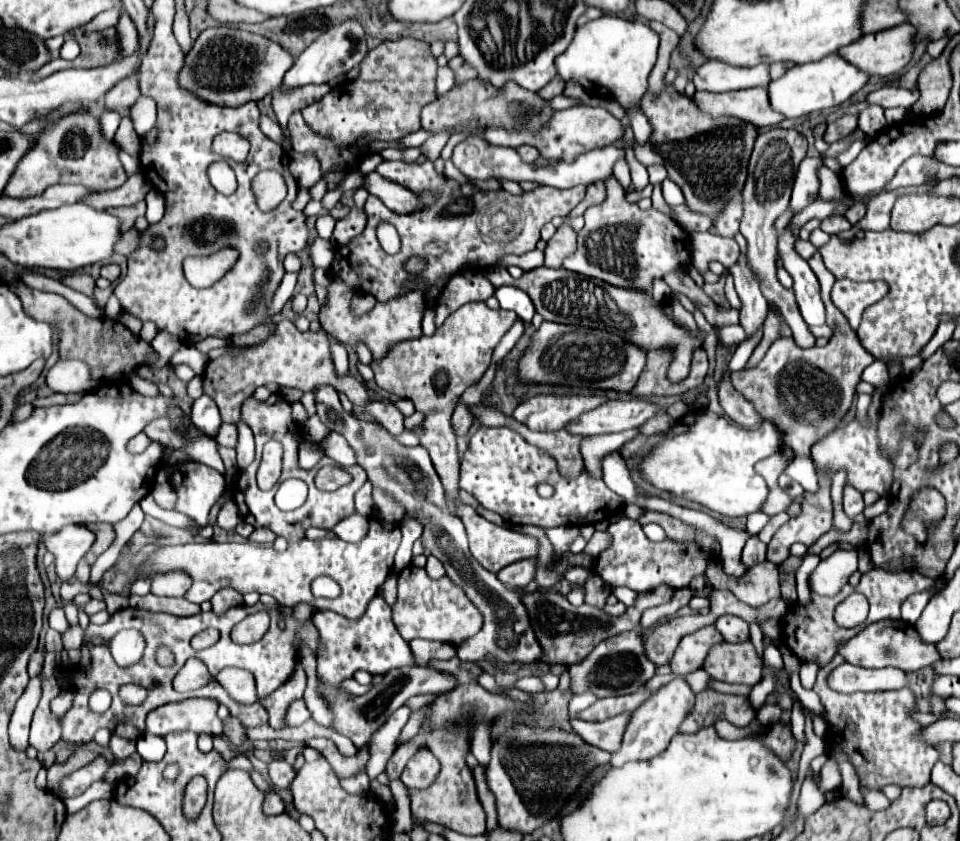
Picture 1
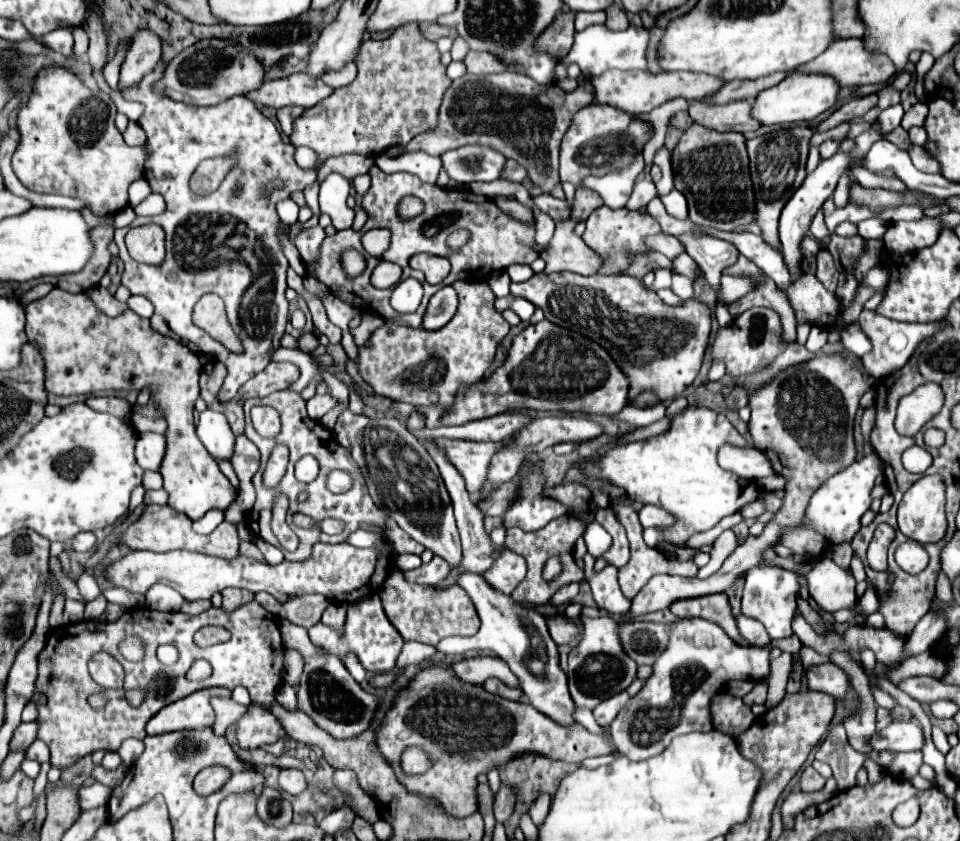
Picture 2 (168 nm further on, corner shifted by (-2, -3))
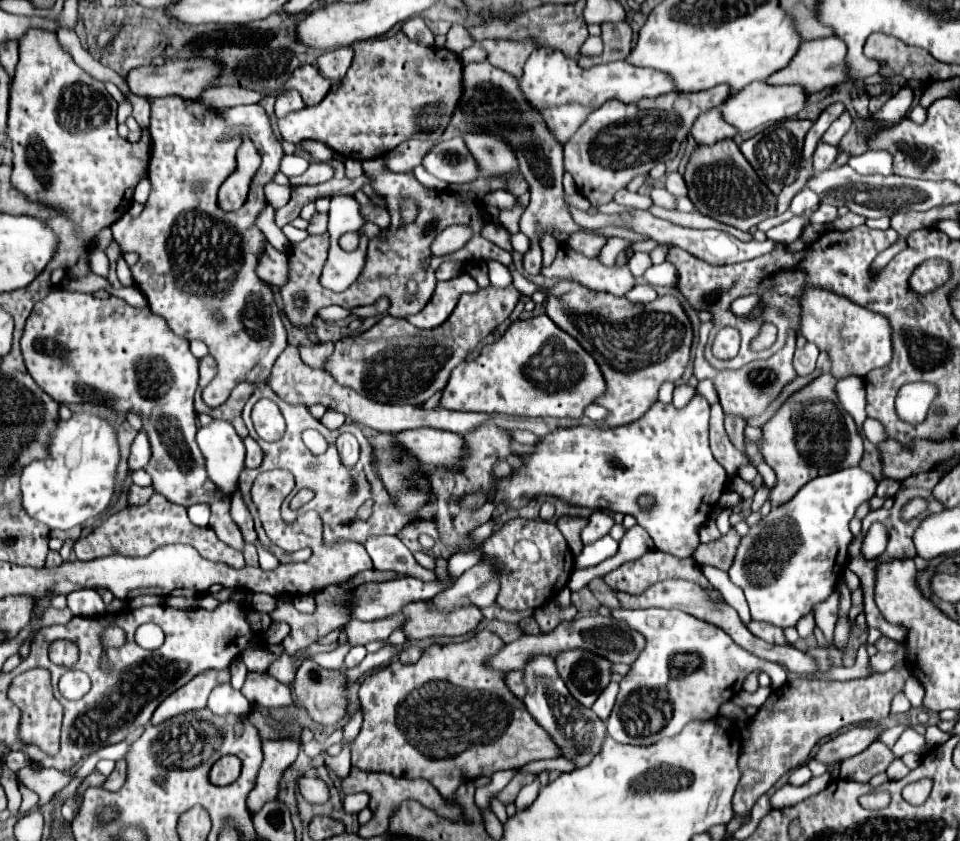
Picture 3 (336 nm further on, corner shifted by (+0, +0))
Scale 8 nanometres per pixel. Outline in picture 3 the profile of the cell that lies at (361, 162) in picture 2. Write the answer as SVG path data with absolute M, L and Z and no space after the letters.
M310 163L310 167L298 175L298 177L290 177L290 185L318 185L324 183L328 179L332 179L334 171L328 163Z

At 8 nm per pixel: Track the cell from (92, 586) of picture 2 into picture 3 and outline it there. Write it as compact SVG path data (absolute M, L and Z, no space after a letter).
M80 589L70 593L68 607L80 617L100 617L106 613L106 605L96 589Z

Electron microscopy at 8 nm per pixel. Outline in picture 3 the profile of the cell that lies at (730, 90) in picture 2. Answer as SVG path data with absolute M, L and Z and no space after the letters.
M716 85L696 93L670 91L658 97L644 97L628 105L606 101L600 109L590 113L574 137L564 145L564 169L574 177L576 189L592 207L610 203L614 201L614 193L624 189L634 177L648 175L650 169L664 159L674 159L694 121L702 113L718 109L728 95L730 87Z

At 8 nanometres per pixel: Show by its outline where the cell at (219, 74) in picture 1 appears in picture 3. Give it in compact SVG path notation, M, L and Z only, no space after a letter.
M168 59L162 67L154 67L154 65L146 65L146 67L136 67L130 69L130 73L126 75L126 83L130 93L140 95L140 97L166 97L166 95L180 95L182 99L196 99L206 87L210 87L210 83L214 81L212 77L218 73L218 65L214 65L212 61L204 61L204 59L190 59L190 61L172 61Z

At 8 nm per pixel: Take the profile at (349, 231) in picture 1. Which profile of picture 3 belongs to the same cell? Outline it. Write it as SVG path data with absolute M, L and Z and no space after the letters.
M316 213L312 219L310 219L310 225L308 225L308 233L310 235L322 235L327 232L328 226L328 213Z

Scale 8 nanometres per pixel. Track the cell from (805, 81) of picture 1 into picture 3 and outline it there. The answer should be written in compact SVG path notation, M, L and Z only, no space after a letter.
M750 83L740 91L732 91L730 97L720 105L720 113L726 123L736 127L740 133L752 131L760 127L766 121L782 121L782 119L792 119L798 115L800 109L804 109L806 95L798 85L768 85L768 83Z

